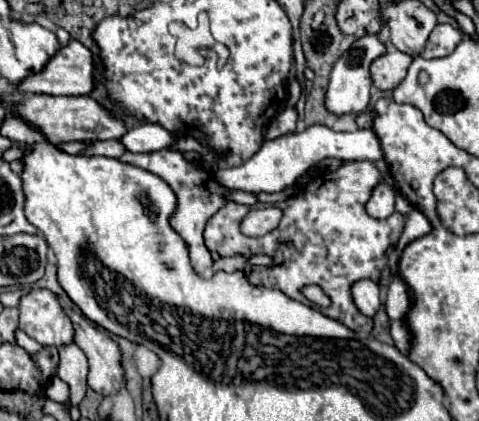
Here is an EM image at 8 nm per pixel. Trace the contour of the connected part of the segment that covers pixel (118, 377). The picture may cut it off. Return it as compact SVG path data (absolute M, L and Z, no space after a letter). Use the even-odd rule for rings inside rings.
M64 307L72 325L76 329L74 343L86 353L90 363L88 387L100 395L118 393L116 385L124 385L122 351L116 341L104 335L90 319L86 319L78 309Z

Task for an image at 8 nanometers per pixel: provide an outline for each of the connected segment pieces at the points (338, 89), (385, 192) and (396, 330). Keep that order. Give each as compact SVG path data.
M364 35L356 39L346 53L334 63L330 73L330 85L326 93L326 107L336 115L348 113L362 113L370 101L370 65L376 57L386 53L386 45L378 39L378 35Z
M380 183L366 203L366 211L374 219L388 219L394 213L394 191L386 183Z
M394 321L392 323L392 337L394 337L394 343L396 347L408 355L408 347L410 347L410 333L404 325L404 321Z

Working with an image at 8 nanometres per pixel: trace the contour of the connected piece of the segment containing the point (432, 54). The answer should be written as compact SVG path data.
M438 23L428 39L428 45L422 53L424 59L436 59L436 57L446 57L450 55L456 45L462 41L462 31L456 29L454 25L444 25Z

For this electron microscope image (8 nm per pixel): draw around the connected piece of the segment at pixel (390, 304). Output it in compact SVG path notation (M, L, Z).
M394 277L394 281L390 283L388 291L386 291L386 299L384 299L384 307L390 319L404 319L404 315L410 309L410 295L408 295L408 287L400 277Z

